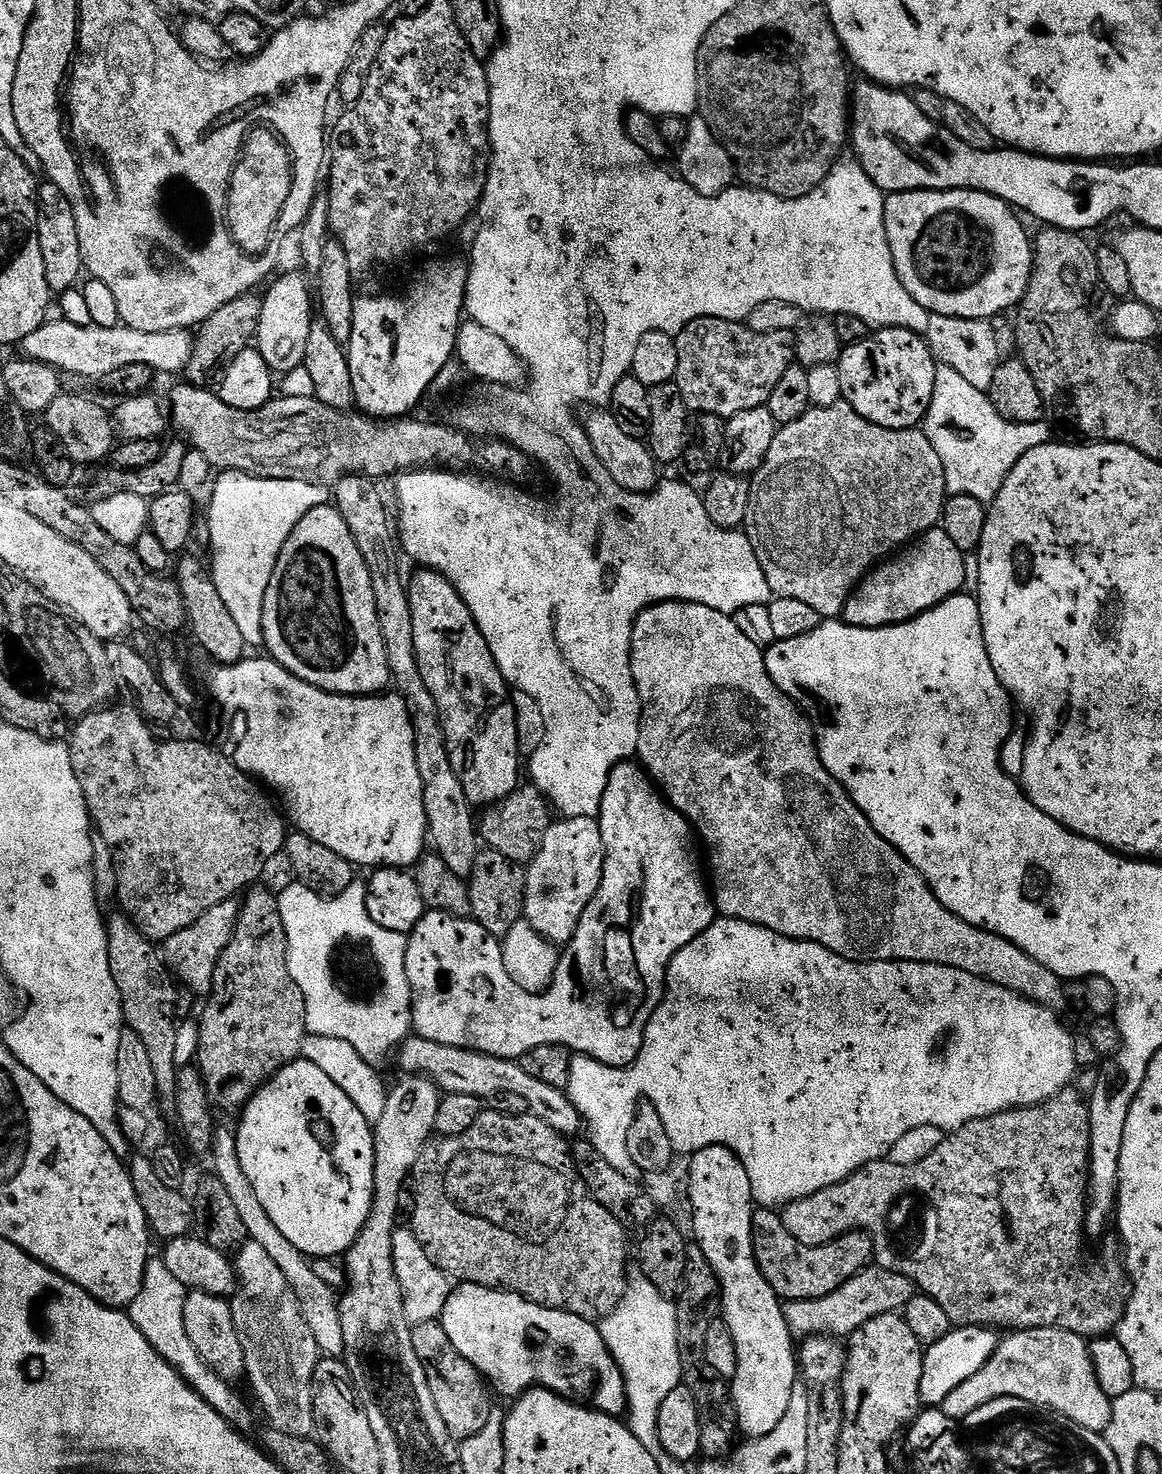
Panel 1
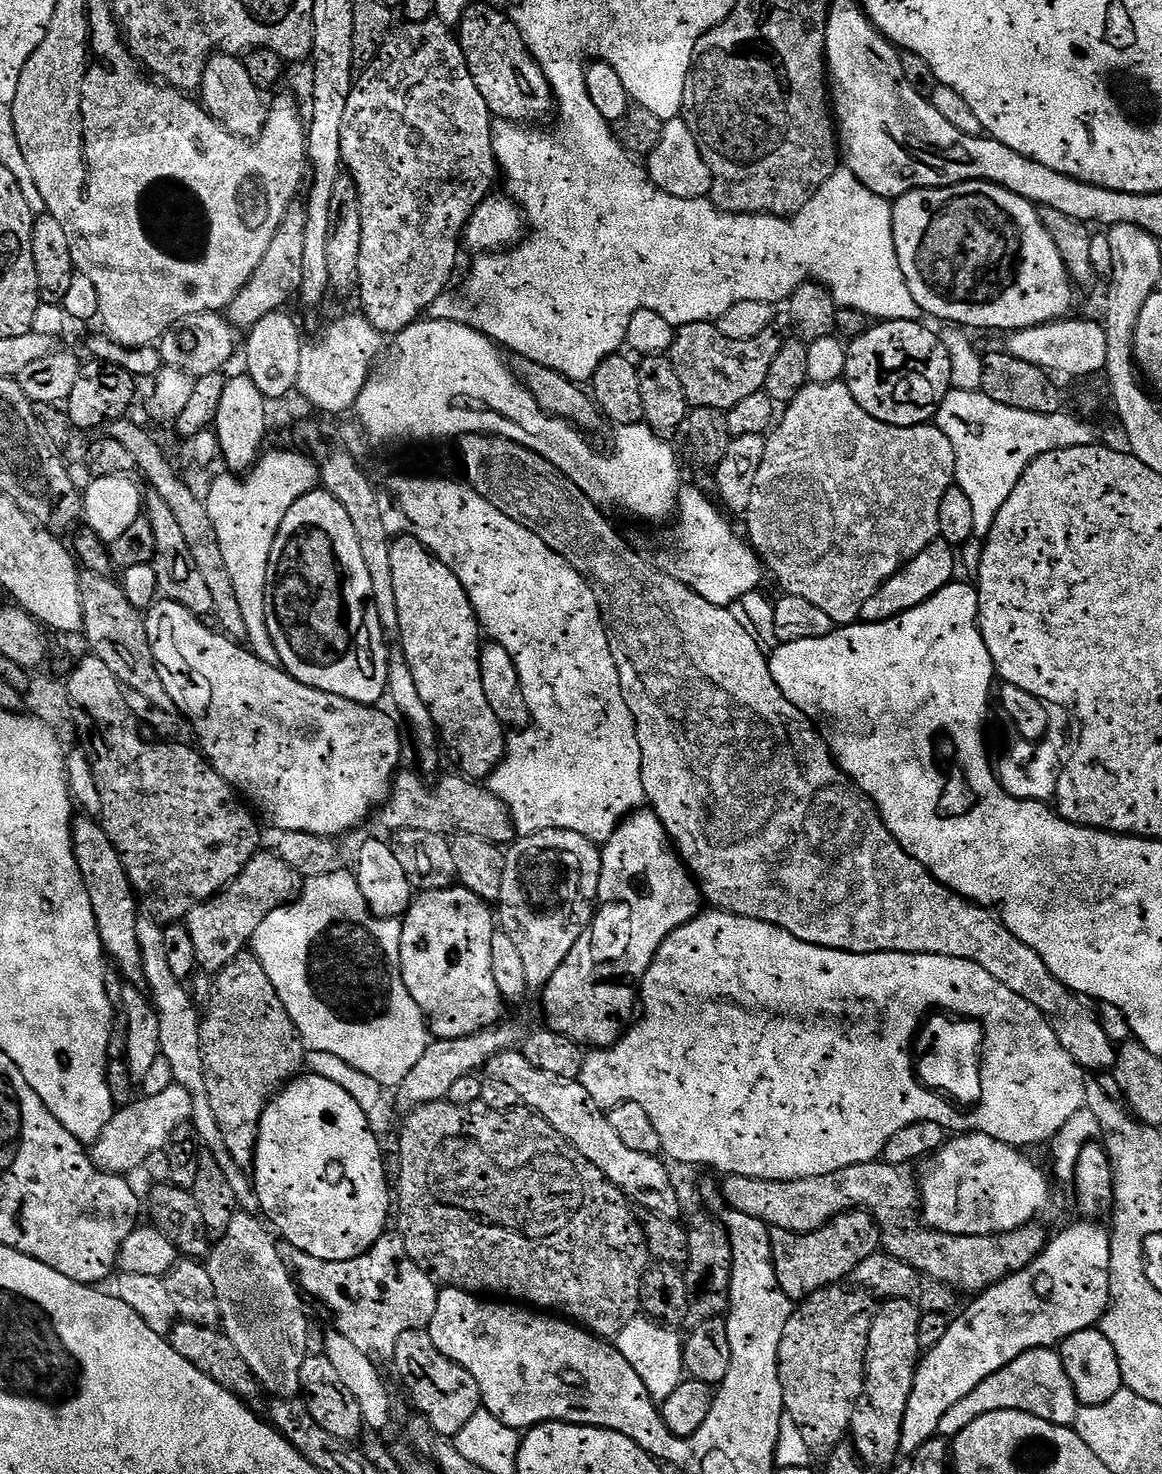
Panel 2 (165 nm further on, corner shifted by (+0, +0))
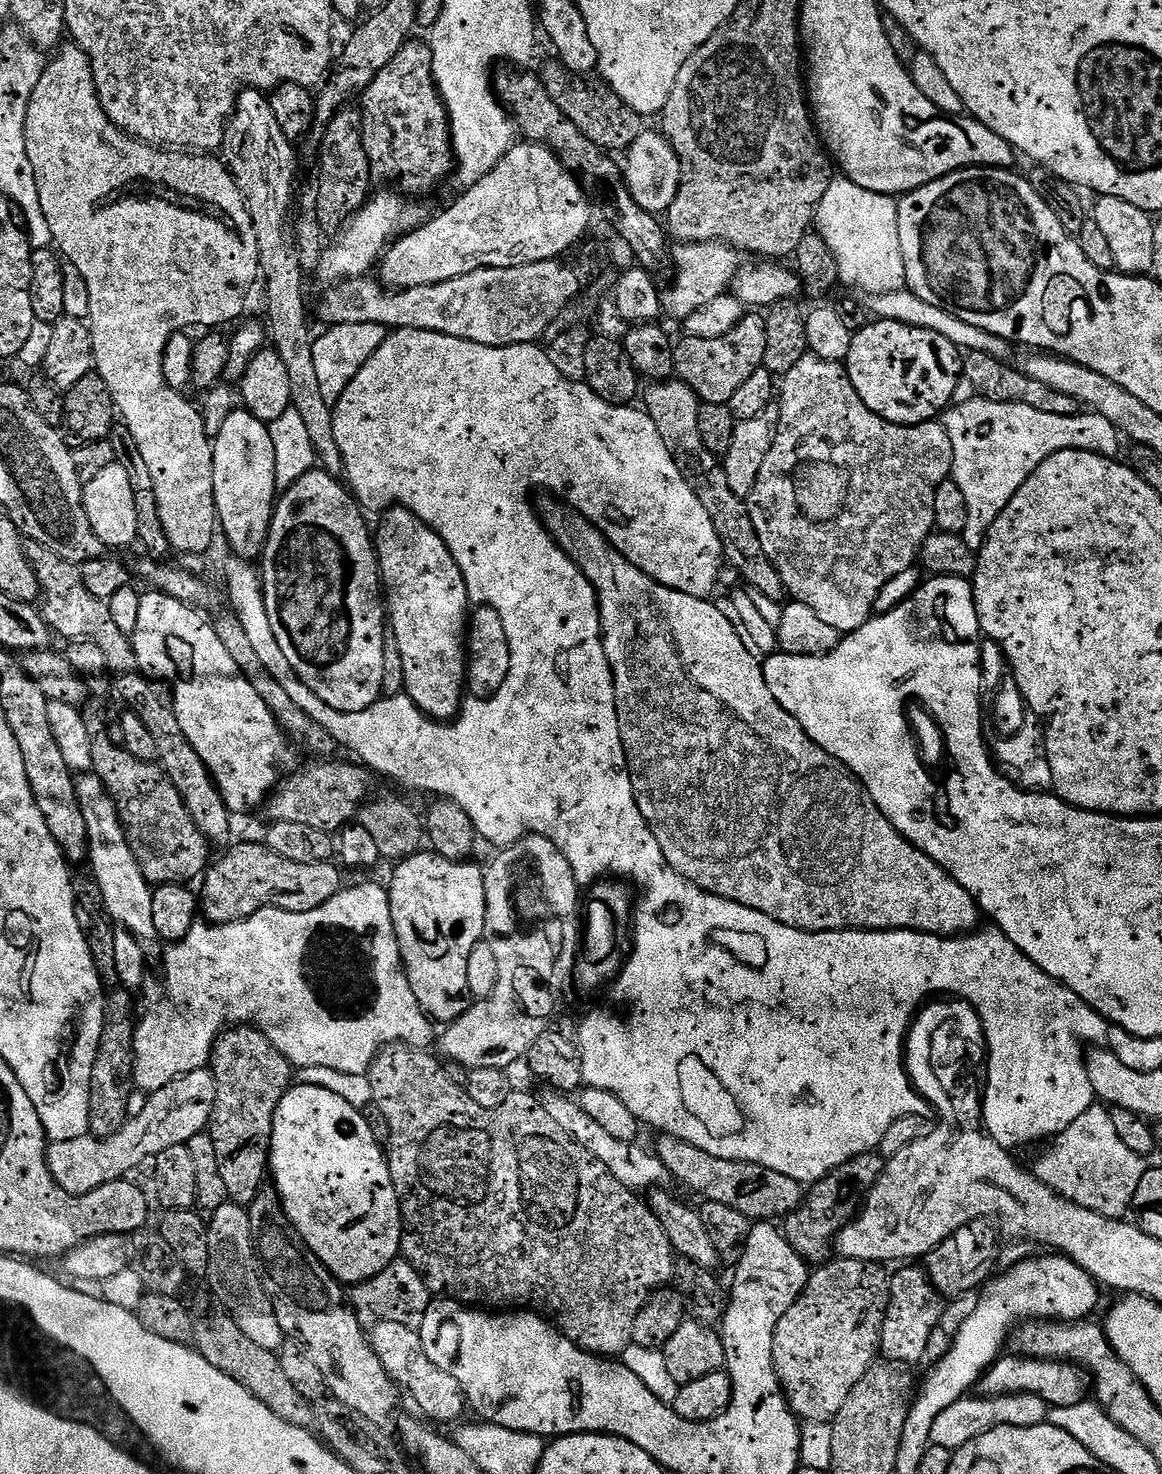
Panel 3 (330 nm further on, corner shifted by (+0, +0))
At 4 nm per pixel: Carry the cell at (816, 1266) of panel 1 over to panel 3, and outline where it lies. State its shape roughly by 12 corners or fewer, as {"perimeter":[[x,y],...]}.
{"perimeter":[[879,1151],[850,1158],[783,1217],[809,1265],[833,1255],[884,1172]]}

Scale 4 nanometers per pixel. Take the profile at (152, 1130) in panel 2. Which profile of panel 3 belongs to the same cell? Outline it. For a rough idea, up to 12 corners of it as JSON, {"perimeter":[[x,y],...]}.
{"perimeter":[[208,1068],[151,1093],[118,1134],[49,1143],[75,1196],[131,1177],[208,1127]]}

